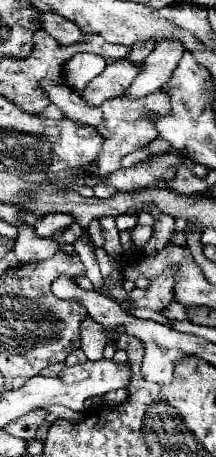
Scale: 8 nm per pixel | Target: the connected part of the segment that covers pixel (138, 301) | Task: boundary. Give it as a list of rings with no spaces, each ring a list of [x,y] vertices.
[[[178,268],[166,270],[166,274],[160,274],[150,282],[148,288],[134,288],[128,292],[126,300],[120,300],[122,310],[128,314],[134,308],[150,308],[150,310],[164,310],[168,304],[174,302],[174,278],[178,276]]]

